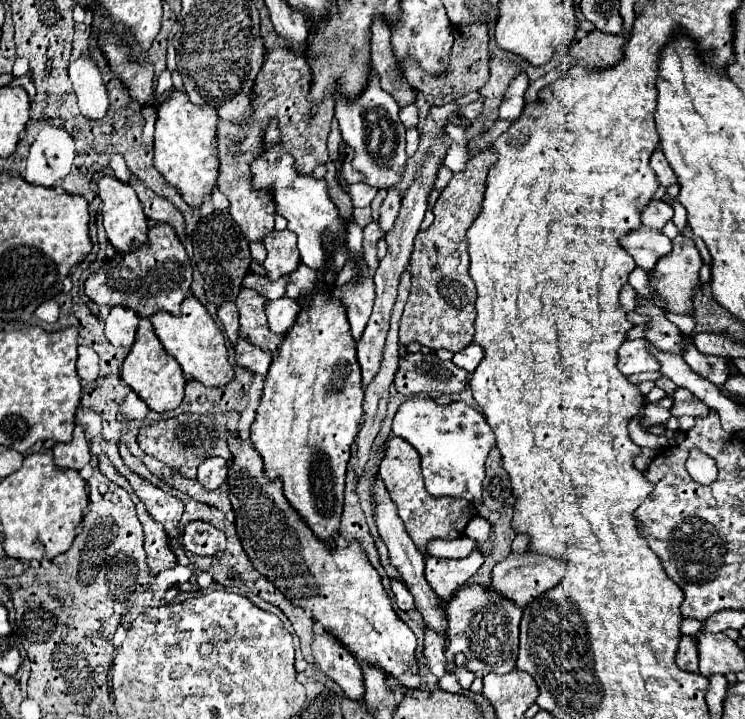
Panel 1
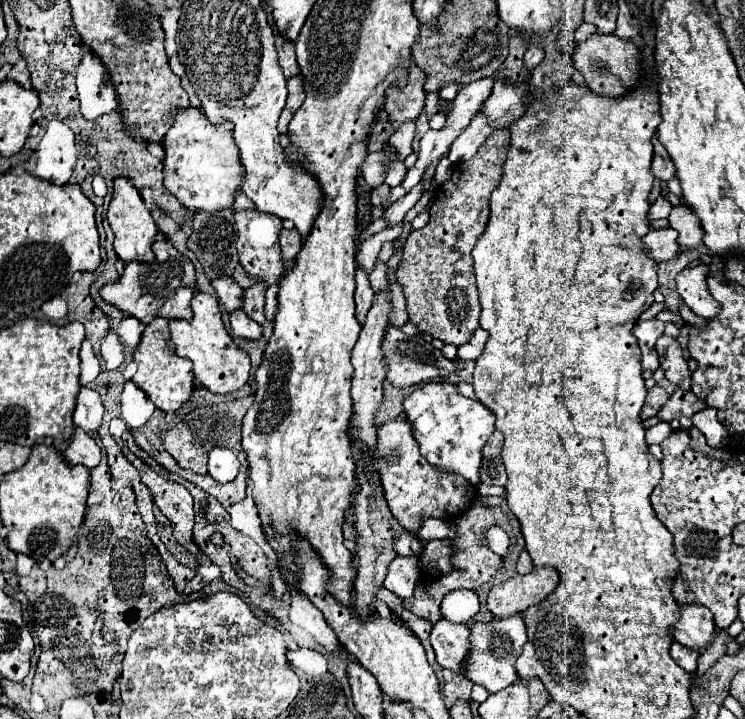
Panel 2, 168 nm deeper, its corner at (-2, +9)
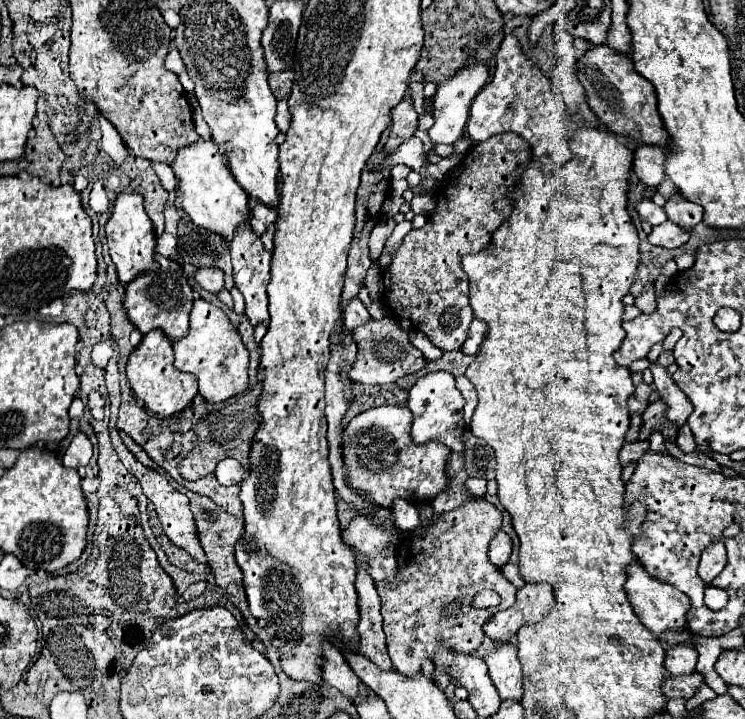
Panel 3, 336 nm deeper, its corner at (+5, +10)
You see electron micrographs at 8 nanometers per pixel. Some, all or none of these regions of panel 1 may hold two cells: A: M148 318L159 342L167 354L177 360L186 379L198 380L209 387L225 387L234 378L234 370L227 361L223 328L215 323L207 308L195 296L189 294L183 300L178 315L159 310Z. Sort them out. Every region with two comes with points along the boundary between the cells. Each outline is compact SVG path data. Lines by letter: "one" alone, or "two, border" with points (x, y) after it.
A: one

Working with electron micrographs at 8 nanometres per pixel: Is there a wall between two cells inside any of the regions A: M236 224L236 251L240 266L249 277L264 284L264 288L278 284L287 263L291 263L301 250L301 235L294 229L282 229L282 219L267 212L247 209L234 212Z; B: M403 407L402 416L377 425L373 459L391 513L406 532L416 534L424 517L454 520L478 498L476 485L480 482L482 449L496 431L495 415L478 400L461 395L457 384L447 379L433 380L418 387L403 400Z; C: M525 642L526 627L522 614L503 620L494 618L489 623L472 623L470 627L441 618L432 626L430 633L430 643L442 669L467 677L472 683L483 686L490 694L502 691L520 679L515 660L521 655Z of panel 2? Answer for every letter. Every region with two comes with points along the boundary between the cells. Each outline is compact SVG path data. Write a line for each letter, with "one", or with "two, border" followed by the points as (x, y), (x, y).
A: two, border (282, 229), (279, 232), (279, 248), (281, 258), (286, 263)
B: two, border (403, 414), (410, 422), (411, 433), (420, 453), (441, 470), (461, 474), (475, 486)
C: two, border (470, 627), (470, 650), (463, 666), (464, 675)

